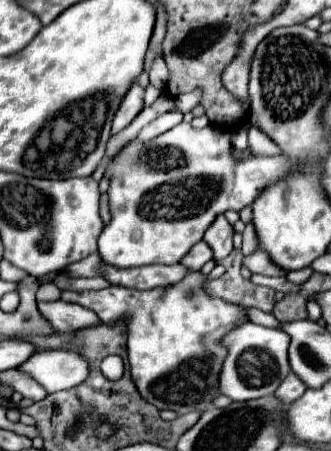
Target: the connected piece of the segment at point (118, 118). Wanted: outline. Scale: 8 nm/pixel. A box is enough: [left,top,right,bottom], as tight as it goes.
[111,82,145,134]

